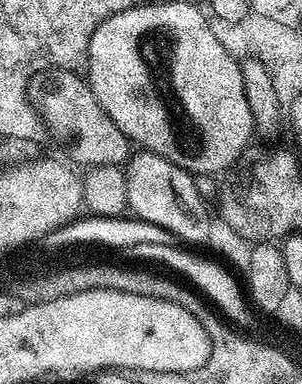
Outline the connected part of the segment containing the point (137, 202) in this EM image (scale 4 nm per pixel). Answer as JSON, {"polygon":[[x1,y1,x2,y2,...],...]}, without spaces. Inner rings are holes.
{"polygon":[[140,149,129,158,124,176,128,211,135,218,168,229,188,245,203,244,212,234,214,219,213,216,208,216,208,207,204,204,207,203,205,196,200,195,194,187,191,171,176,167,170,161,166,161,166,157,158,157,152,151]]}

